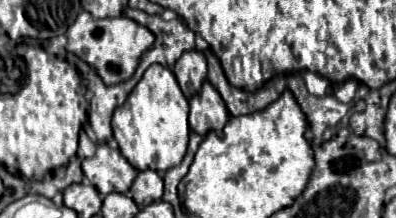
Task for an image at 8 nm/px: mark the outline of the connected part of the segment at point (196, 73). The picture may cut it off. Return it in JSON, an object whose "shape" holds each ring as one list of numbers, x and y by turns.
{"shape":[[187,51,183,53,175,67,173,67,175,79,183,91,183,95,187,99,191,99,193,95,199,93,199,87,203,85,205,77,207,77,207,61,205,55,201,51]]}

